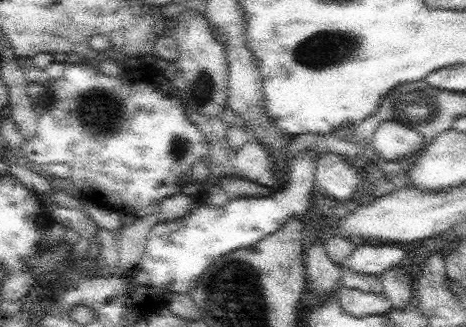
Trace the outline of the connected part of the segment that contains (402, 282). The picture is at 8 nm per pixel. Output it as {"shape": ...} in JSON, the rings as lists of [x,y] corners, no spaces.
{"shape":[[[405,265],[390,266],[381,273],[383,293],[390,301],[391,311],[404,311],[413,298],[413,273],[409,273]]]}

